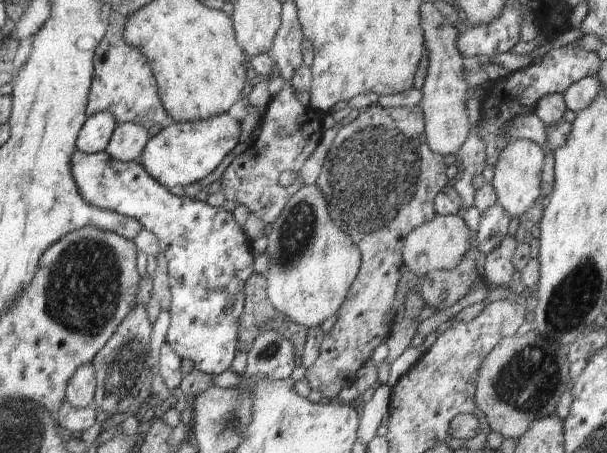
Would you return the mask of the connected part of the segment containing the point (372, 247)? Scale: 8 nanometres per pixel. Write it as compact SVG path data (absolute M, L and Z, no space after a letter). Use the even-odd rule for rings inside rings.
M373 104L361 110L359 116L343 126L333 139L315 184L327 200L333 221L358 247L361 261L359 271L337 310L333 328L324 333L319 356L313 365L305 368L304 377L311 389L322 393L324 400L335 402L342 389L353 385L355 373L367 359L371 359L374 349L386 341L393 324L391 305L395 301L400 279L399 269L404 265L402 249L405 236L437 215L434 199L441 189L448 185L445 174L447 168L444 157L428 146L424 113L419 105L410 109L383 108Z

